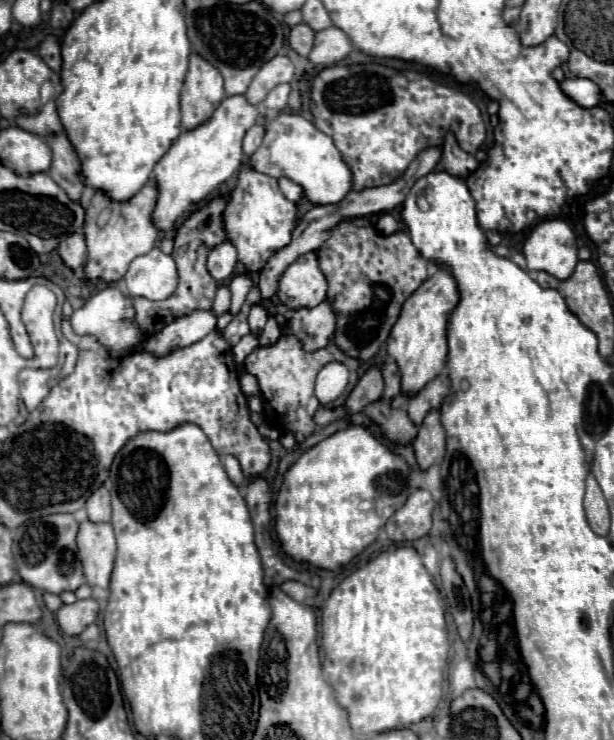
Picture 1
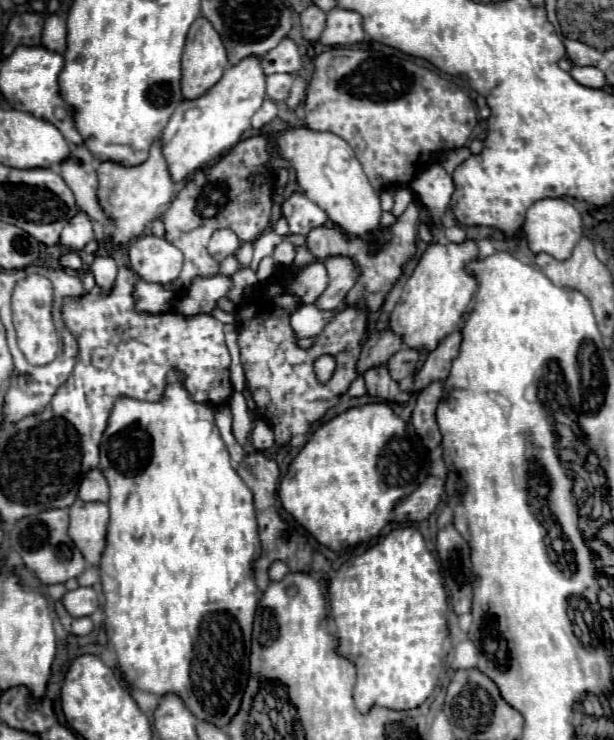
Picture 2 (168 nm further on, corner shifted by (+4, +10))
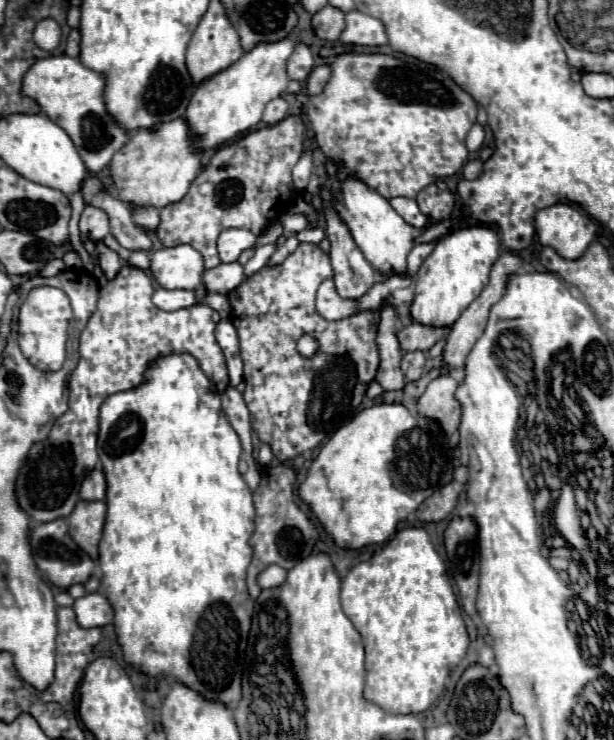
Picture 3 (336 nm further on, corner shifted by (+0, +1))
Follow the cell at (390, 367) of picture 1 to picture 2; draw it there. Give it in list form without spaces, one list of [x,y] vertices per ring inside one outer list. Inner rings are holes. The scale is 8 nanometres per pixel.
[[[403,348],[387,360],[387,370],[393,380],[401,382],[403,378],[407,378],[415,372],[417,362],[419,362],[419,352],[413,348]]]

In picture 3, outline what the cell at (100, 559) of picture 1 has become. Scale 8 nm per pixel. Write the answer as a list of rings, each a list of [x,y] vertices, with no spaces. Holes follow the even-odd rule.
[[[79,501],[67,517],[71,539],[75,539],[91,559],[97,559],[97,543],[101,539],[105,513],[107,505],[103,501]]]

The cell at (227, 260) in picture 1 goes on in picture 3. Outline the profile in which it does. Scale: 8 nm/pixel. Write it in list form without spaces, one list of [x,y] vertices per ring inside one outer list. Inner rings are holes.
[[[225,229],[219,239],[217,239],[217,251],[219,251],[219,259],[223,263],[231,263],[237,261],[239,255],[253,247],[257,241],[257,235],[247,231],[247,229]]]

